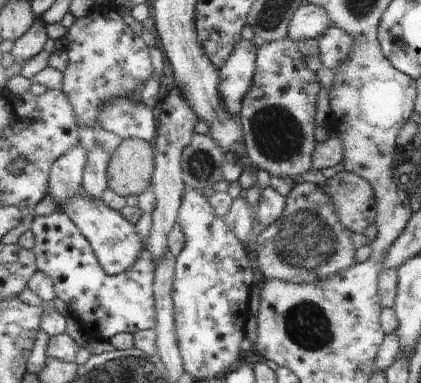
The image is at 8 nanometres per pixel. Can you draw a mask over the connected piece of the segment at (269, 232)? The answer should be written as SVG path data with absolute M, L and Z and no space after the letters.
M310 182L296 185L287 198L287 208L277 222L260 234L257 268L266 281L285 281L298 285L341 275L358 262L352 232L339 220L335 204L325 190Z

